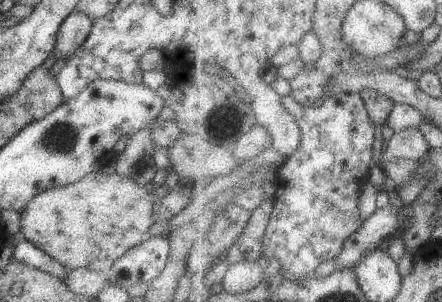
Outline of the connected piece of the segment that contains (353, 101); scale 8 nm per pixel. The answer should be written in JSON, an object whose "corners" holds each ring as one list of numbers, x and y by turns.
{"corners":[[340,93,325,99,321,107,305,107,291,94,283,97,283,101,303,128,303,139,298,150,278,168,275,209,265,236,263,262,266,264,276,258,283,272,300,281,312,275,312,272,316,273,326,260,337,259,344,252,347,240,364,226,366,220,361,209,362,195,375,166,374,146,378,136,367,101,361,94]]}

